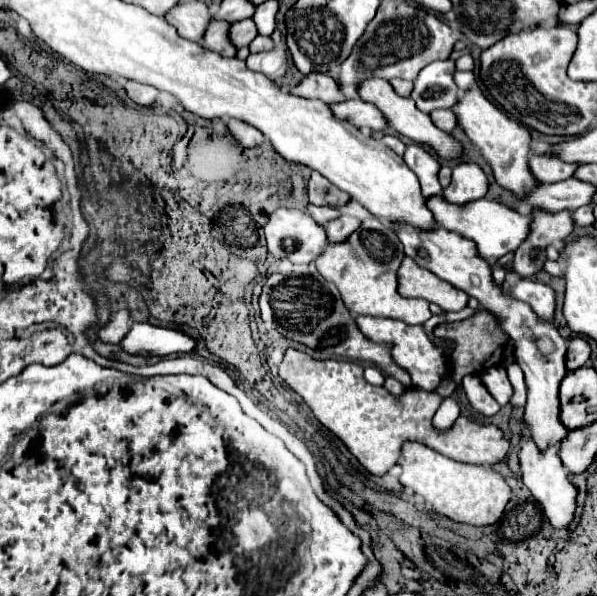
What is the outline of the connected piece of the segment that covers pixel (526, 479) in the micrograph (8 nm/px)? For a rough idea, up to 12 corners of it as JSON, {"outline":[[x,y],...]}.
{"outline":[[525,419],[521,479],[555,529],[573,521],[577,489],[559,445],[541,451]]}

